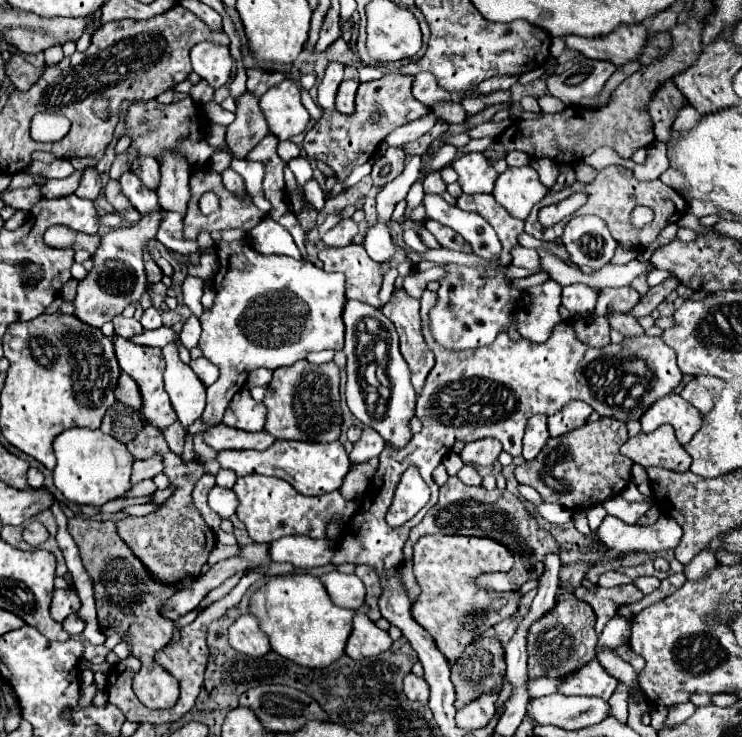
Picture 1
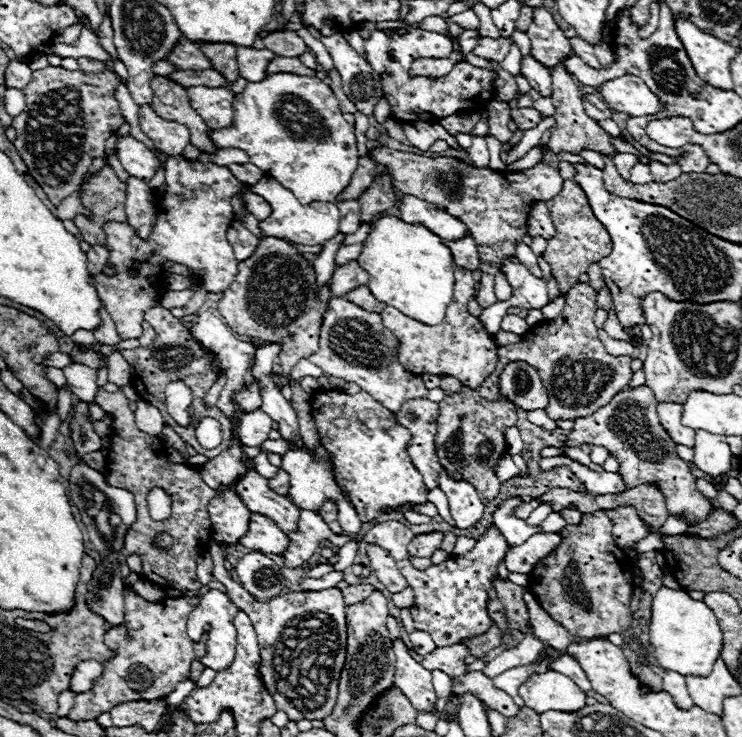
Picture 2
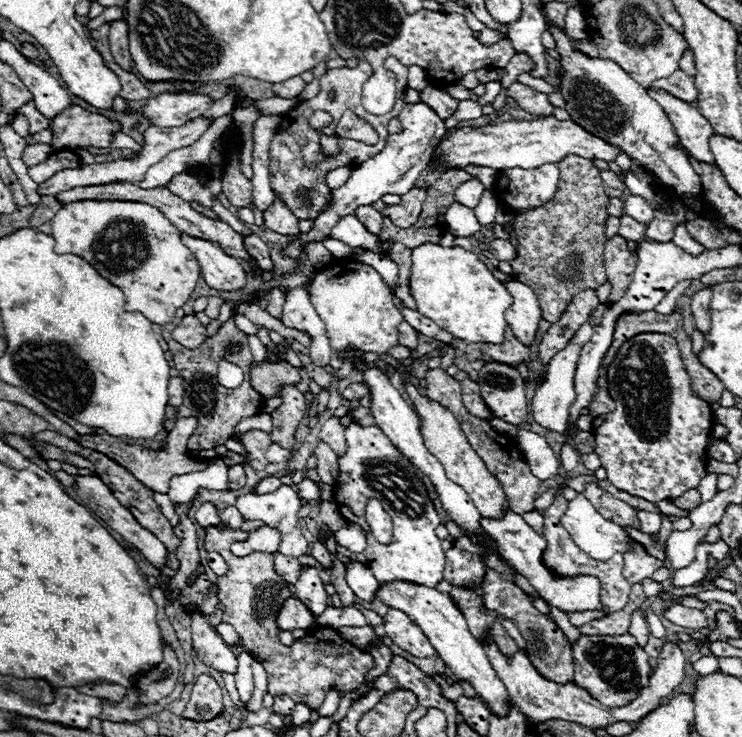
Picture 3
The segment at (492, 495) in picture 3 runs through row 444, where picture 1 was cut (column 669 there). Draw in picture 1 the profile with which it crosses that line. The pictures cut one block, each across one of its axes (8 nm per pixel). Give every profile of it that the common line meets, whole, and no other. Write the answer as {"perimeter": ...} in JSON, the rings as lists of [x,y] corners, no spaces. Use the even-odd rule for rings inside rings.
{"perimeter":[[[668,424],[658,428],[658,432],[652,434],[638,434],[630,438],[620,452],[628,456],[634,464],[640,464],[642,468],[666,468],[672,472],[686,472],[690,468],[690,456],[678,444],[674,436],[674,428]]]}

